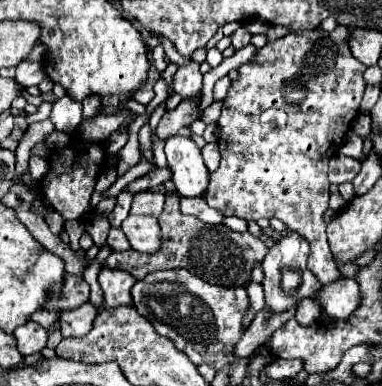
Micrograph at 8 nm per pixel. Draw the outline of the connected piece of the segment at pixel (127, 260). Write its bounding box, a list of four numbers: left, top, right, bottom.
[105,196,269,288]

